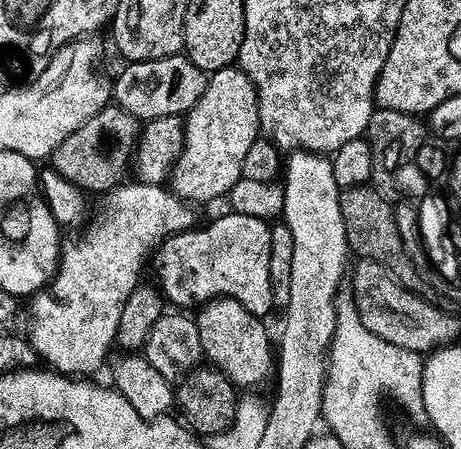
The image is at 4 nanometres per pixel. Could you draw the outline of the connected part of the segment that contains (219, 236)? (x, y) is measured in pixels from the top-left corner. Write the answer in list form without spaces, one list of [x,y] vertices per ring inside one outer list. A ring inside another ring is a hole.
[[[235,214],[222,216],[215,224],[199,226],[193,232],[182,232],[171,236],[156,253],[158,260],[158,280],[162,283],[162,292],[175,304],[175,309],[190,310],[195,305],[208,304],[212,300],[235,300],[244,306],[253,316],[266,318],[270,311],[275,311],[274,291],[272,290],[272,242],[274,232],[267,221],[260,218],[244,217]]]

